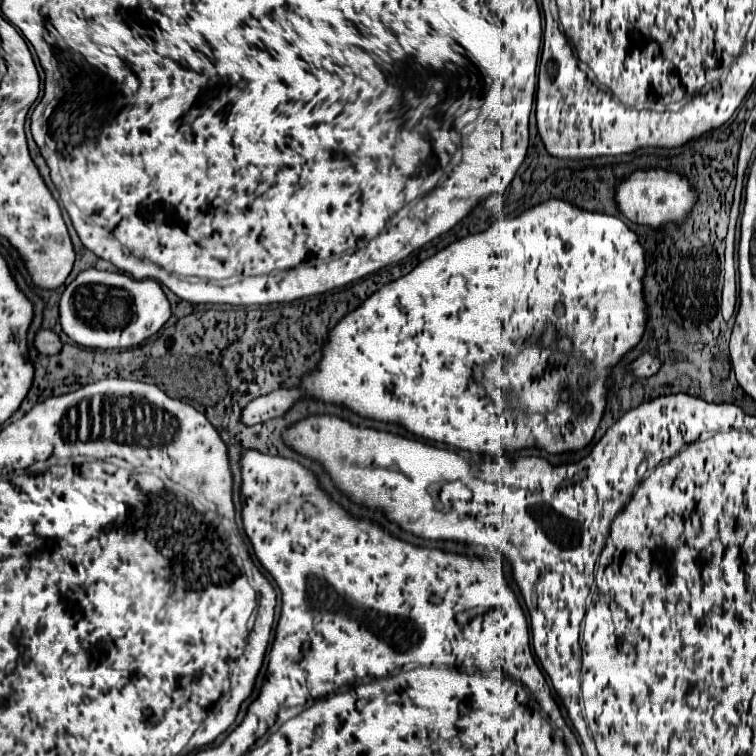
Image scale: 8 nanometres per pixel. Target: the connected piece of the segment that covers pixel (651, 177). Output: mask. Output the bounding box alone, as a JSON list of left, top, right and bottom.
[616,169,696,227]

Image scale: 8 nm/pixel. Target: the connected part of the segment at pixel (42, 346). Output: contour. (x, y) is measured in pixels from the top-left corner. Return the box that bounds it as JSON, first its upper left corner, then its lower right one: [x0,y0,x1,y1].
[34,329,62,355]

